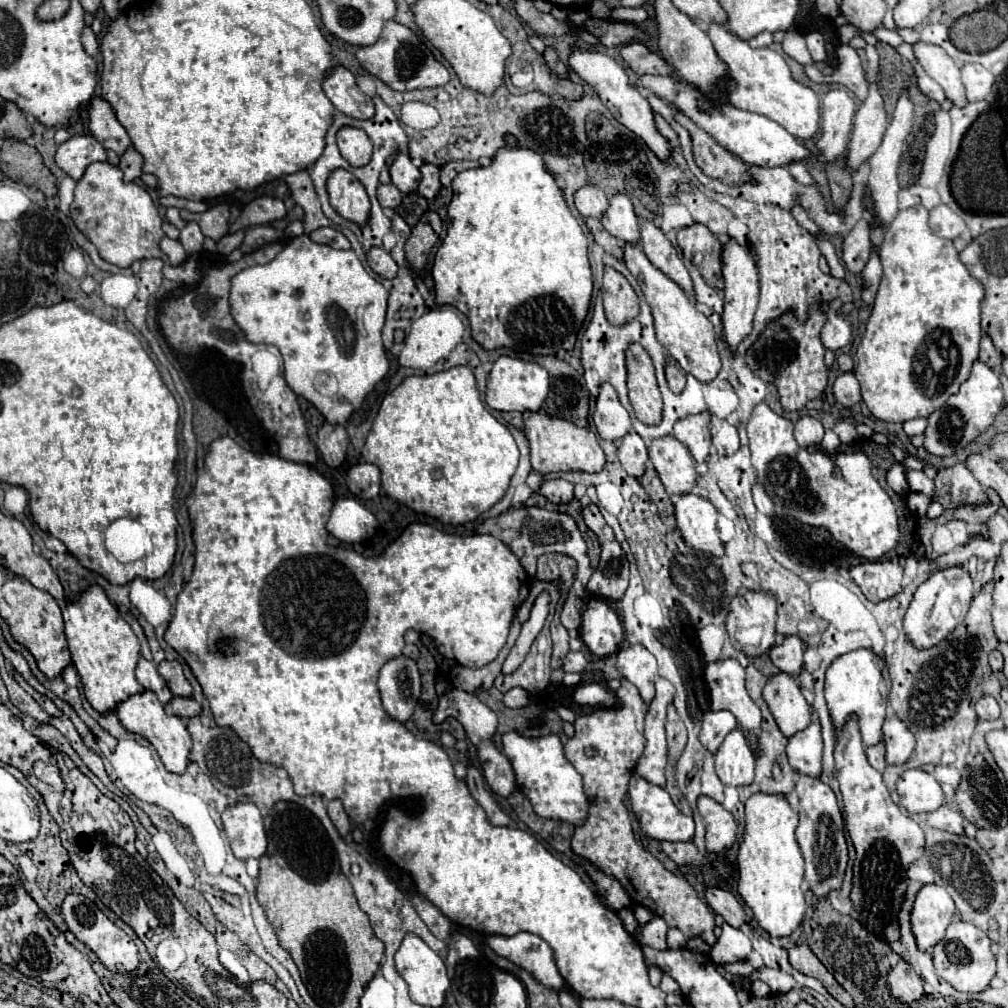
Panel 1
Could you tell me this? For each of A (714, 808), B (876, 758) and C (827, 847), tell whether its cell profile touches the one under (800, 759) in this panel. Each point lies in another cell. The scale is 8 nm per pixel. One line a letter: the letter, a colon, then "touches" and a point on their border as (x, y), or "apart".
A: apart
B: apart
C: touches (810, 776)

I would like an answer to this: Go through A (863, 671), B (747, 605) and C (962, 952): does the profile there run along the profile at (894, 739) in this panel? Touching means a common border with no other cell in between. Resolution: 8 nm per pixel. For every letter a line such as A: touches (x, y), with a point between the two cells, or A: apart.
A: touches (881, 729)
B: apart
C: apart

